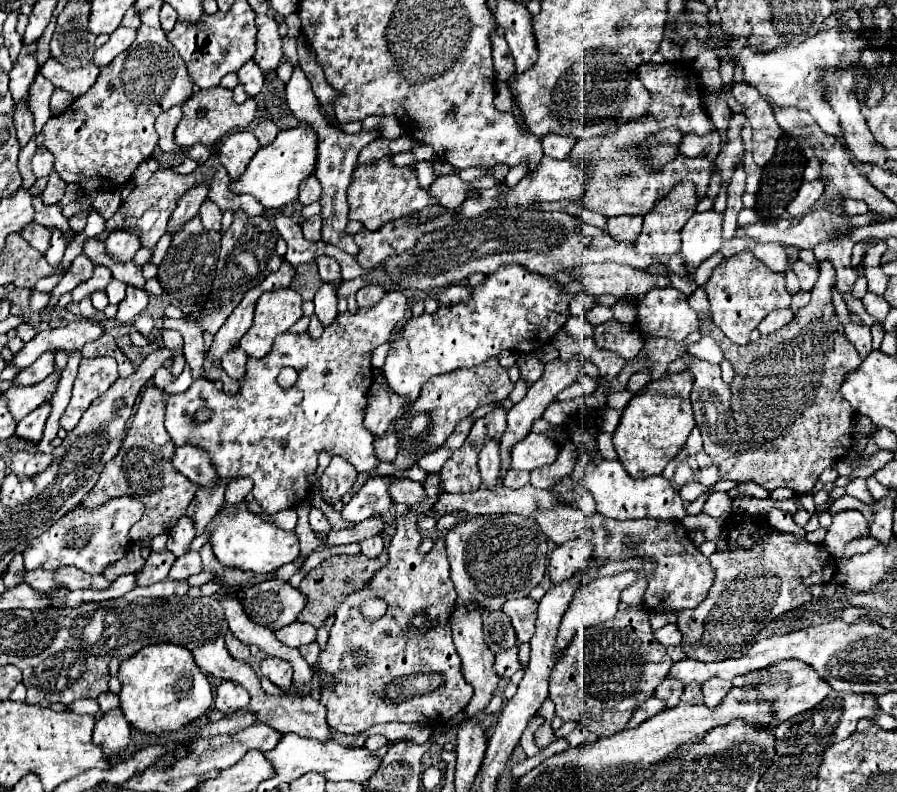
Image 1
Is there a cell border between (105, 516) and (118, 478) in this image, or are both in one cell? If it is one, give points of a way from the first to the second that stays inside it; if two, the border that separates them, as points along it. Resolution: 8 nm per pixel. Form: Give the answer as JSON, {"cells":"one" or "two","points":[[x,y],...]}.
{"cells":"two","points":[[79,508],[81,510],[93,511],[100,509],[100,507],[104,506],[104,503],[111,501],[113,498],[123,496],[133,497],[140,501]]}

